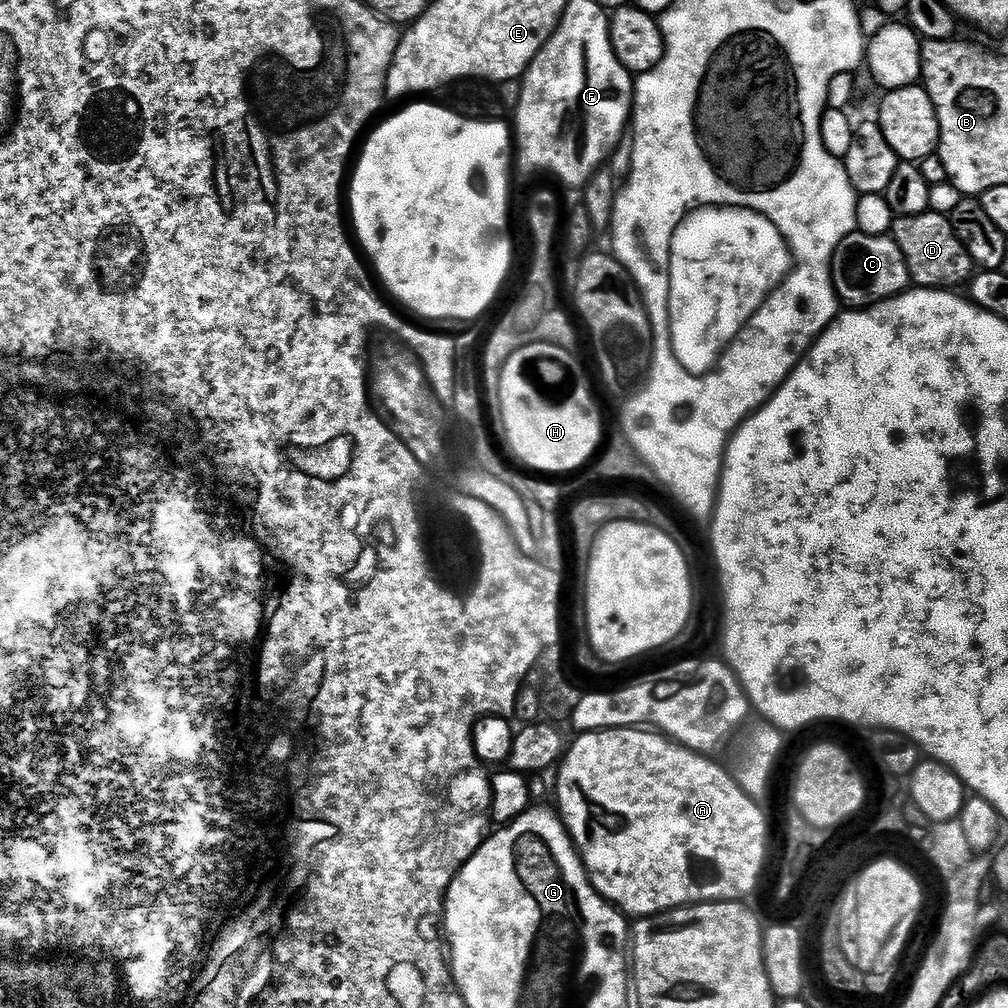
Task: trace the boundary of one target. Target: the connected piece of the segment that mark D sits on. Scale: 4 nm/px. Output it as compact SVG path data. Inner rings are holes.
M923 212L921 216L896 216L890 233L906 258L908 275L913 285L937 290L956 290L959 284L967 285L974 275L970 254L958 242L947 215Z

